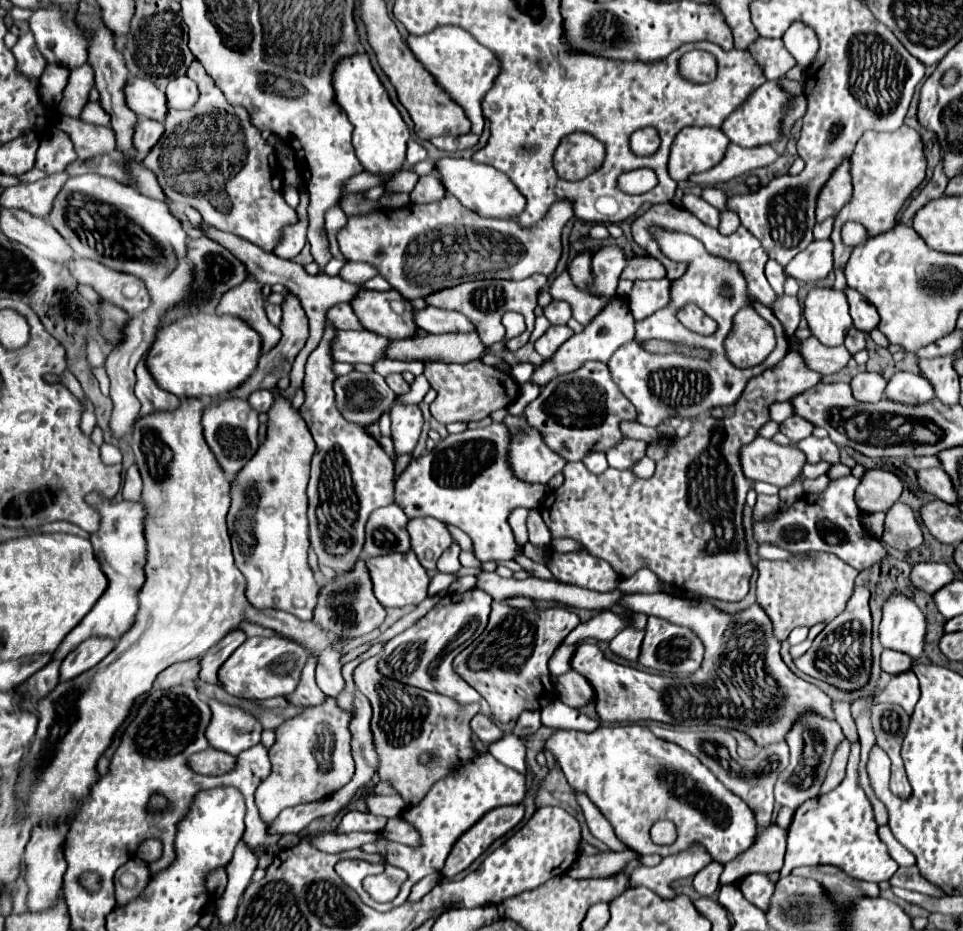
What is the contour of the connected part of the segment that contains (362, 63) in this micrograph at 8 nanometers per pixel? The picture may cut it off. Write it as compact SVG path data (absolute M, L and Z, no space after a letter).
M356 54L340 62L340 66L336 66L336 76L332 82L336 90L336 102L348 114L348 120L354 126L352 146L360 164L364 166L364 172L380 174L384 178L382 182L386 184L402 170L406 160L406 142L410 138L406 122L390 102L388 92L380 84L366 54Z

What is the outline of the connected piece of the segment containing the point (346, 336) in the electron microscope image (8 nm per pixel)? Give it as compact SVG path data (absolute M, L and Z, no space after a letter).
M336 330L330 354L336 362L372 364L382 358L388 342L388 338L380 338L368 330Z

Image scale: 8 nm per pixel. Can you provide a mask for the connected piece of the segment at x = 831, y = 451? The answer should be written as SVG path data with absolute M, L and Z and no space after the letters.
M808 436L802 442L798 442L796 448L806 454L806 462L808 464L816 464L816 462L822 462L822 460L824 462L830 462L830 464L840 462L838 446L830 438L814 438L814 436Z

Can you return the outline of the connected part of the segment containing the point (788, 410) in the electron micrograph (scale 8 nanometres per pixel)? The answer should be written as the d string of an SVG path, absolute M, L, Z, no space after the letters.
M784 402L784 404L772 404L770 406L770 420L780 424L780 422L784 422L786 416L792 416L792 406L788 406L788 402Z

